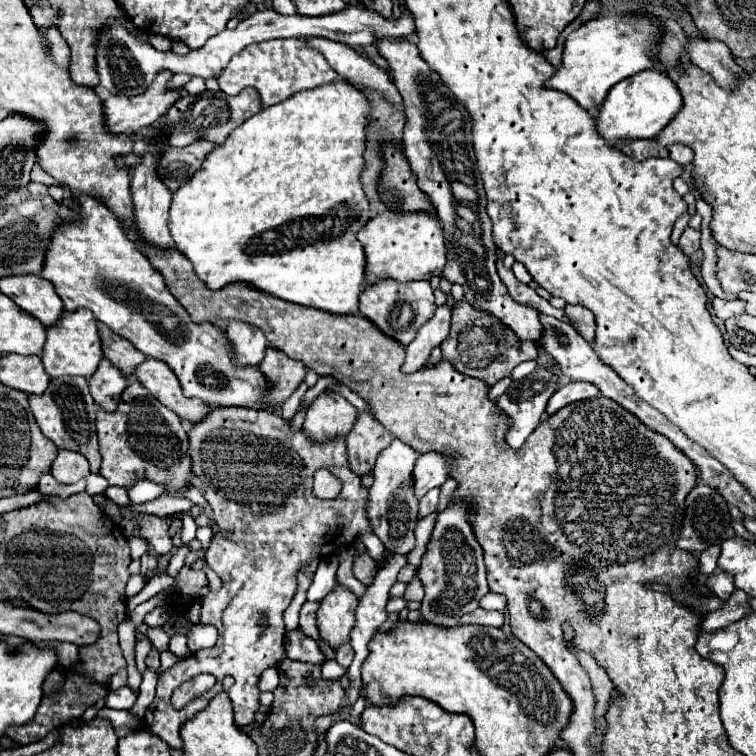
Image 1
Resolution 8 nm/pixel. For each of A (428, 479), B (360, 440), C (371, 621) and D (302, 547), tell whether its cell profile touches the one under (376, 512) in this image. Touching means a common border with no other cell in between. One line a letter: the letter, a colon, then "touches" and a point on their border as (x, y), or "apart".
A: touches (413, 477)
B: touches (379, 452)
C: touches (397, 554)
D: touches (367, 511)

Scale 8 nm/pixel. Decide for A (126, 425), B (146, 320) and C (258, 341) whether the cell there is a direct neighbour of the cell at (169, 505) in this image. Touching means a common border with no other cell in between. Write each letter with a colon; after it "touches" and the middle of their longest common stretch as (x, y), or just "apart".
A: touches (172, 494)
B: apart
C: apart

